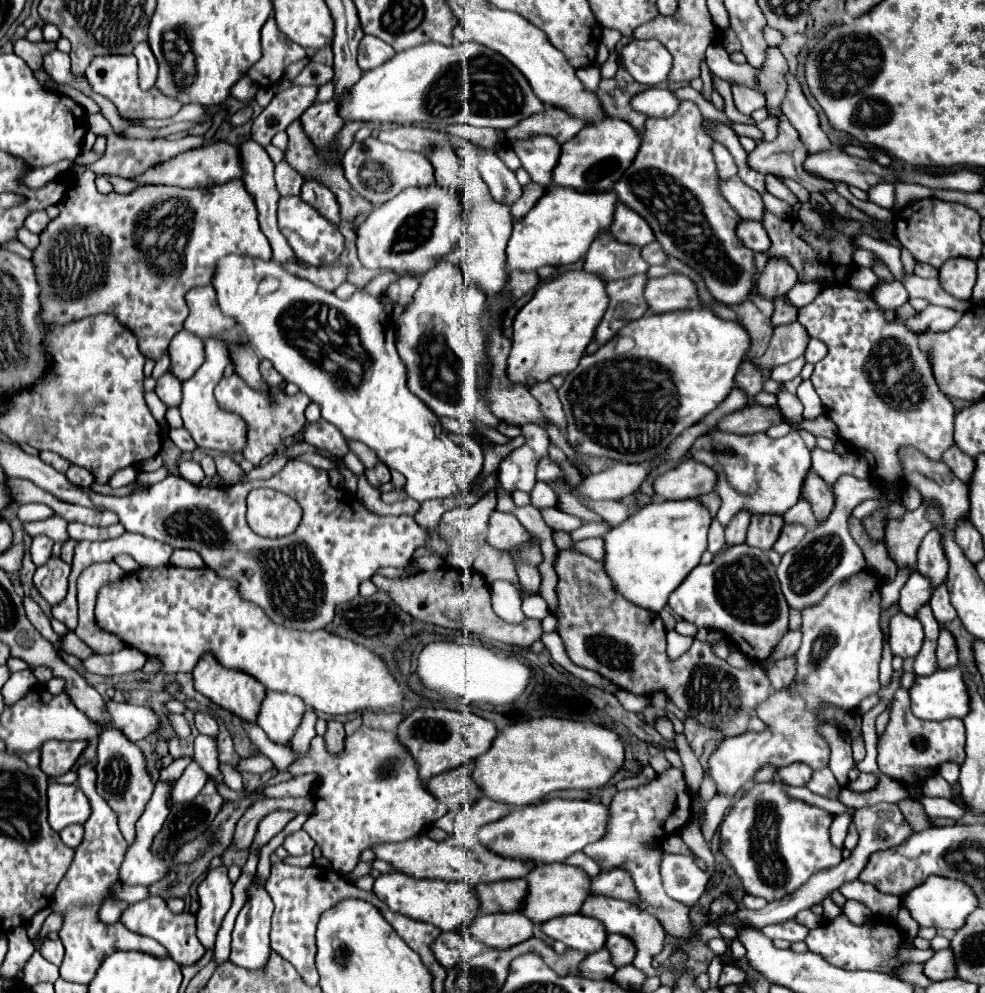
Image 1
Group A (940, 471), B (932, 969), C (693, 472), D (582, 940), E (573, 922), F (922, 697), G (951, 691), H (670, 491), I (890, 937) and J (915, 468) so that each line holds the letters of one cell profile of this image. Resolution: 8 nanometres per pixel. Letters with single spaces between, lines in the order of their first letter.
A J
B
C H
D E
F G
I

